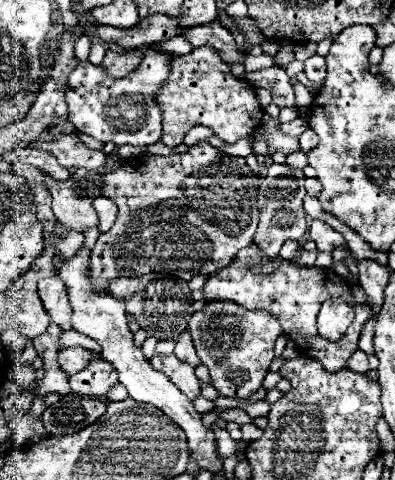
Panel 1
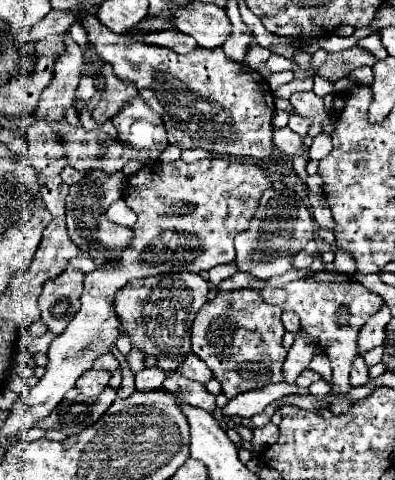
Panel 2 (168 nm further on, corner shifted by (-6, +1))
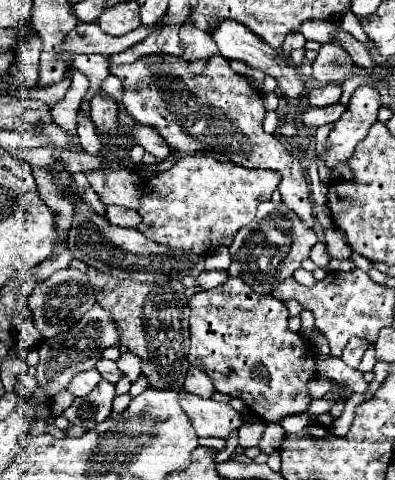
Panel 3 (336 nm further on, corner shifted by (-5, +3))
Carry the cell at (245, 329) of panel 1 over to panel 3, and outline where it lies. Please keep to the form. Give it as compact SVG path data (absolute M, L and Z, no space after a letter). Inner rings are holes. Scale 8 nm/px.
M227 277L225 283L199 291L187 301L191 309L191 349L187 359L213 379L219 393L241 399L267 423L279 423L287 415L309 409L313 397L307 383L317 373L315 353L301 333L289 331L289 313L281 301L253 293L239 277Z

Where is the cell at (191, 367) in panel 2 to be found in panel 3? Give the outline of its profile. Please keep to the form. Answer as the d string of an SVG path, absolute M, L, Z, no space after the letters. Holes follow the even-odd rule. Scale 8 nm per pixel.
M191 367L189 373L187 373L187 379L183 383L183 389L187 393L193 393L193 395L199 395L203 399L211 399L211 395L215 393L215 385L213 381L209 379L207 373L201 373L201 369L197 367Z

